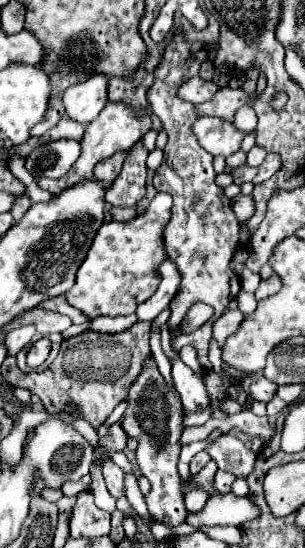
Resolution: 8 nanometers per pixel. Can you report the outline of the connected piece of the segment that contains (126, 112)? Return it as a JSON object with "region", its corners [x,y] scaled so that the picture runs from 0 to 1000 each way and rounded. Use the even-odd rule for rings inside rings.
{"region":[[[351,184],[344,199],[318,210],[318,217],[285,228],[279,246],[266,254],[266,283],[246,294],[246,301],[233,305],[233,312],[200,327],[134,327],[128,341],[154,345],[161,352],[193,352],[279,323],[305,323],[305,305],[318,294],[351,290],[384,276],[430,272],[430,265],[443,265],[443,257],[456,257],[489,235],[495,235],[495,203],[489,199],[416,199],[416,192],[403,192],[403,184]]]}

